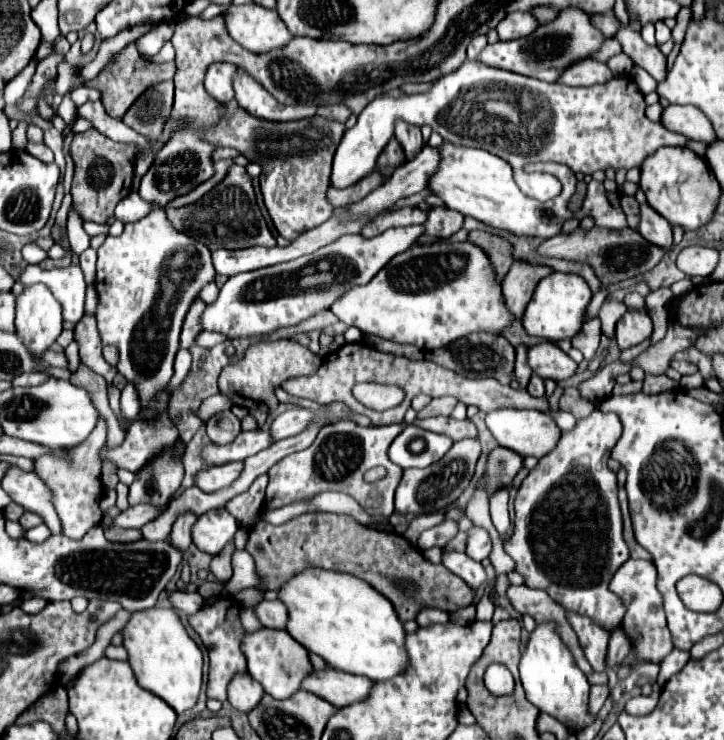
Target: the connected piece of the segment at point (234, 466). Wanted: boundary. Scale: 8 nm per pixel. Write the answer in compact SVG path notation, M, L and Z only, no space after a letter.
M228 462L228 464L222 464L222 466L208 466L208 468L200 470L194 476L194 480L196 480L196 486L200 490L216 492L220 488L230 486L238 478L242 468L244 468L242 462Z

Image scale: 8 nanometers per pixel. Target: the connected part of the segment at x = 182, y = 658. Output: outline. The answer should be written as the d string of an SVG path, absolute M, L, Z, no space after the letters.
M148 608L134 612L122 630L122 644L128 650L128 664L142 688L160 696L178 714L196 704L202 686L204 658L172 608Z

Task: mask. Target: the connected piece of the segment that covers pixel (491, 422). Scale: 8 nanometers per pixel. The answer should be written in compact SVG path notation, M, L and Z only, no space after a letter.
M500 408L486 416L486 426L490 428L496 442L504 448L510 448L524 456L542 458L544 454L552 452L556 442L560 440L562 430L556 426L556 422L550 418L550 414L542 414L538 410L514 410L514 408Z

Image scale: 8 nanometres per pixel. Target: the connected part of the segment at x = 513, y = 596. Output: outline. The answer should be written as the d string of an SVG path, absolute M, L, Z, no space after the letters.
M510 586L506 590L506 596L508 596L508 602L512 604L512 608L520 616L530 614L536 620L536 624L556 622L556 626L560 626L560 638L564 638L564 644L568 646L568 650L572 650L572 656L574 656L574 662L578 664L578 668L584 674L592 672L592 668L586 662L584 652L578 644L578 638L566 620L566 610L558 602L554 602L544 590L536 590L536 588L528 588L528 586Z

